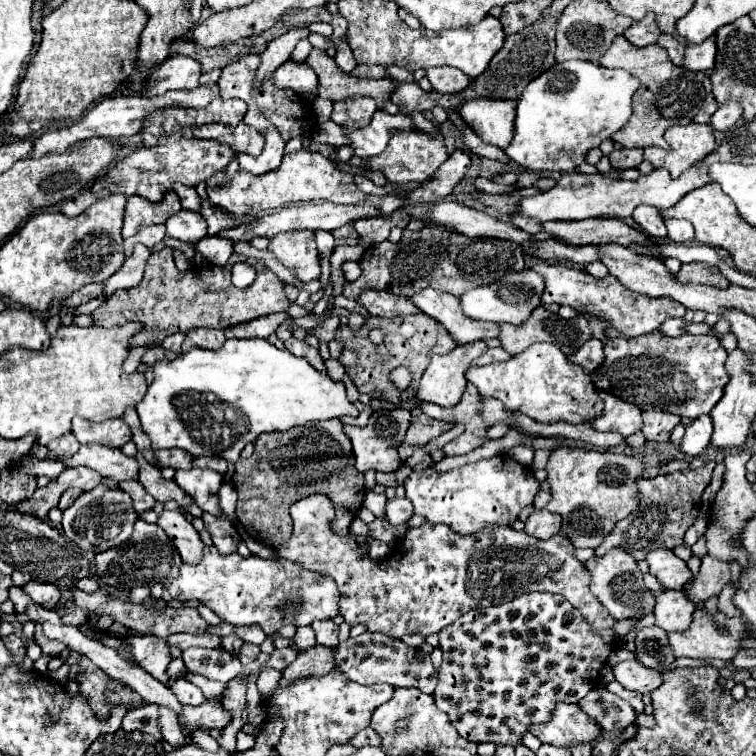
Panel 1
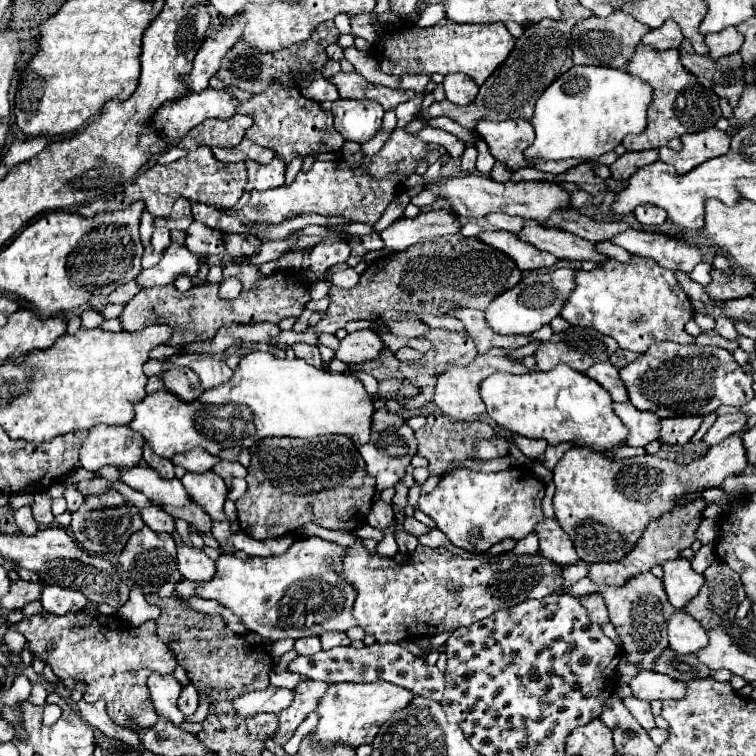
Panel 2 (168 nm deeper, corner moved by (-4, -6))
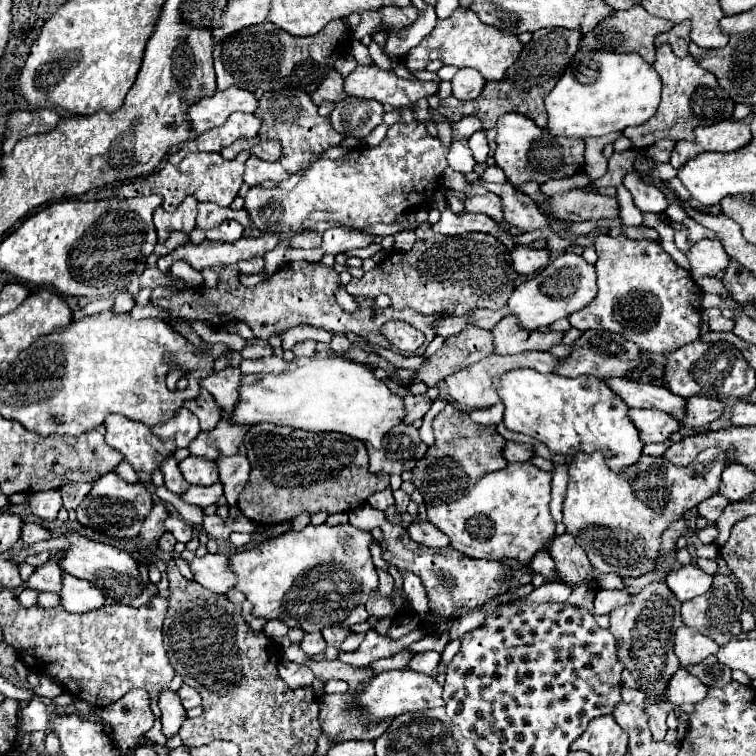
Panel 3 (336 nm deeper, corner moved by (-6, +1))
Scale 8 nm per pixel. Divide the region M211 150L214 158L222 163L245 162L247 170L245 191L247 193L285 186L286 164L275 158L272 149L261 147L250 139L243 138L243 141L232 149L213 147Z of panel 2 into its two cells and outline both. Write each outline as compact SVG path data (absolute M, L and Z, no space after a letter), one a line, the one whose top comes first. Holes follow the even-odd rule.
M243 138L243 141L232 149L213 147L211 150L214 158L227 164L249 160L256 161L256 163L268 164L275 158L275 153L272 149L261 147L247 138Z
M278 158L272 159L268 164L256 163L256 161L245 161L247 170L247 184L245 191L266 191L285 186L286 164Z

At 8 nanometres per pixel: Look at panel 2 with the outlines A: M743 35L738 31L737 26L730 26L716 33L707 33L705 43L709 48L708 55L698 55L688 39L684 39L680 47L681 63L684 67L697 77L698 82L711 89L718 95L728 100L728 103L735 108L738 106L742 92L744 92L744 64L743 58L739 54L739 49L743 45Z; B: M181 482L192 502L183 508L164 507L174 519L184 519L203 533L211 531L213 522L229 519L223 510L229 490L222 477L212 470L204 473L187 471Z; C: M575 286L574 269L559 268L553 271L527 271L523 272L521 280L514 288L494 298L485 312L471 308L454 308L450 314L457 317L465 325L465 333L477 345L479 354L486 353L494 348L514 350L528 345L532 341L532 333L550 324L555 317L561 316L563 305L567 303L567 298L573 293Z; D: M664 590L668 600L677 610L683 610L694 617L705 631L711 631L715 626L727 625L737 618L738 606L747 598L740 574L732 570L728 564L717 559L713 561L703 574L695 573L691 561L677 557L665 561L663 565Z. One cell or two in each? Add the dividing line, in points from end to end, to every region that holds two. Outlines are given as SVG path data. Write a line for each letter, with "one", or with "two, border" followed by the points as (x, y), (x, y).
A: two, border (738, 52), (725, 54), (716, 59), (708, 55)
B: two, border (192, 502), (198, 504), (213, 521)
C: two, border (485, 312), (485, 320), (496, 332), (501, 334), (526, 334), (530, 336)
D: two, border (703, 574), (704, 582), (683, 609)

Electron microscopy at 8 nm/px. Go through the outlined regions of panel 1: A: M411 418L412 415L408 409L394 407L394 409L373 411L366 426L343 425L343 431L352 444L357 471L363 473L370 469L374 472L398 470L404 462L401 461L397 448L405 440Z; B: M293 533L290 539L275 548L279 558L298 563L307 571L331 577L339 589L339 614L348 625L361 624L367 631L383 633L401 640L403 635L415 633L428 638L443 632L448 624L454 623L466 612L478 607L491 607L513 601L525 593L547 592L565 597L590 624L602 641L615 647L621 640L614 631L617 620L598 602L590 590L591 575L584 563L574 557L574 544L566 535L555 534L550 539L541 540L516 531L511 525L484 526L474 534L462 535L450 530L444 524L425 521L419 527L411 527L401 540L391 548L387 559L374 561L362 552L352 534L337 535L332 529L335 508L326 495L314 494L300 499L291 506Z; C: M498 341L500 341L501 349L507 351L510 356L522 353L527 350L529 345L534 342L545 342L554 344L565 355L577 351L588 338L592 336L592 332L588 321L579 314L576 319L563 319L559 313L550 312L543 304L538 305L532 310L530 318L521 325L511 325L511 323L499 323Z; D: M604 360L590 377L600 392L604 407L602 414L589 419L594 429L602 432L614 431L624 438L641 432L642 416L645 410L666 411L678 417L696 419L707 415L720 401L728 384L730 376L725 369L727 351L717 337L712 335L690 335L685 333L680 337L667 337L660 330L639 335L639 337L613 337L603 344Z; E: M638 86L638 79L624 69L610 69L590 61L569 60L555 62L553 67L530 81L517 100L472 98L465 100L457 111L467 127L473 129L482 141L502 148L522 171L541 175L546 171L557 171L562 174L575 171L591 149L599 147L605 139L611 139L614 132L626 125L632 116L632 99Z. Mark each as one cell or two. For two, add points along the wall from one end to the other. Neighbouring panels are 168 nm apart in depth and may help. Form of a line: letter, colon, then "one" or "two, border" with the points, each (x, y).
A: one
B: one
C: one
D: two, border (600, 393), (604, 391), (622, 400), (632, 402), (642, 412)
E: two, border (517, 100), (511, 139), (503, 150)

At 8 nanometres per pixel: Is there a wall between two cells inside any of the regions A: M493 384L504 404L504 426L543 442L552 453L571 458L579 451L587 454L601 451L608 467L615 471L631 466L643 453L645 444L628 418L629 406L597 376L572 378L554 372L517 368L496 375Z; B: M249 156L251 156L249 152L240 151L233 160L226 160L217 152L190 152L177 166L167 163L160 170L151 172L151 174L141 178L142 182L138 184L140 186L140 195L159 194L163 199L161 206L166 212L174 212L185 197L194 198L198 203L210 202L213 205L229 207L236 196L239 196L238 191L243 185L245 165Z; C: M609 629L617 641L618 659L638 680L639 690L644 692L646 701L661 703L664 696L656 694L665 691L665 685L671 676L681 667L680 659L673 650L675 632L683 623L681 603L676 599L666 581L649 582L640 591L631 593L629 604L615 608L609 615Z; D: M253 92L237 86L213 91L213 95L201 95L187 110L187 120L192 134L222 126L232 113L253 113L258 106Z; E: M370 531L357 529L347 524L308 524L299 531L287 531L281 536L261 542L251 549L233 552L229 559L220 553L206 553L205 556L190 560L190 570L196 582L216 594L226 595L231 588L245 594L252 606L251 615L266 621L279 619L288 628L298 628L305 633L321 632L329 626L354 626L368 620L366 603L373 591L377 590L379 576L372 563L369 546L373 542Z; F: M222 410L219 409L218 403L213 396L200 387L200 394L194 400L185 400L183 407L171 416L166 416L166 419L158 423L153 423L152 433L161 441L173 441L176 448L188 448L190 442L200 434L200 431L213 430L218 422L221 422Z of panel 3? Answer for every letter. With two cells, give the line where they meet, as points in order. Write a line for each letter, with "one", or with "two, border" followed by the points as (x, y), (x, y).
A: one
B: one
C: one
D: one
E: two, border (229, 559), (228, 568), (236, 578), (233, 587)
F: two, border (183, 407), (189, 409), (196, 416), (201, 430)

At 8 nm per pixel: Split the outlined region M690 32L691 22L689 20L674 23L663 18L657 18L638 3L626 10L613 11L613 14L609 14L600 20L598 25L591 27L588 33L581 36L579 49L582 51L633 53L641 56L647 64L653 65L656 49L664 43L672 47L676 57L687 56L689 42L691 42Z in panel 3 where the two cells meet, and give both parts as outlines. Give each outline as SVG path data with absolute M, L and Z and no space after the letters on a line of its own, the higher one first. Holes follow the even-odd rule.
M638 3L626 10L613 11L613 14L600 20L598 25L591 27L588 33L581 36L579 49L582 51L633 53L641 56L647 64L653 65L657 49L654 44L655 37L661 32L671 30L673 26L674 22L652 16Z
M683 20L680 23L674 23L671 30L667 30L658 34L654 39L656 47L667 43L672 47L676 57L684 57L689 53L689 42L691 42L690 34L691 22Z

